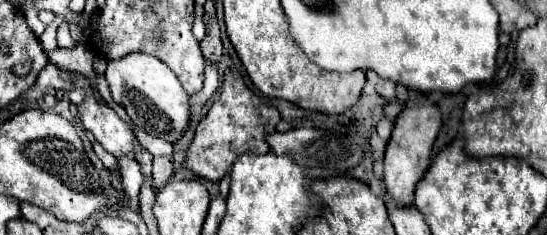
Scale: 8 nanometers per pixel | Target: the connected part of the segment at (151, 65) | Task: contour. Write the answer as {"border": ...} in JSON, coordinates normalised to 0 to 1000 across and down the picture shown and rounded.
{"border":[[[238,221],[216,255],[197,255],[194,340],[208,434],[230,468],[252,545],[274,579],[314,587],[314,604],[336,570],[347,519],[344,400],[296,255],[263,221]]]}

